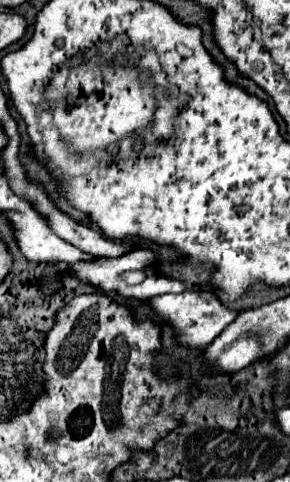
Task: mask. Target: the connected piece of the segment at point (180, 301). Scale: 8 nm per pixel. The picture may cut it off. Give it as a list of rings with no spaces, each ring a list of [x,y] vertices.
[[[188,289],[178,295],[152,297],[150,307],[178,331],[176,335],[178,341],[190,347],[210,345],[240,315],[240,309],[228,309],[222,305],[222,301],[212,291],[200,291],[200,289]]]

